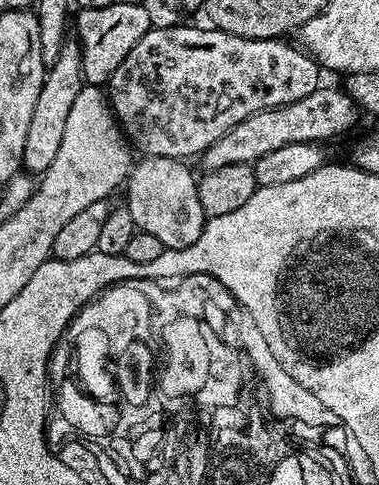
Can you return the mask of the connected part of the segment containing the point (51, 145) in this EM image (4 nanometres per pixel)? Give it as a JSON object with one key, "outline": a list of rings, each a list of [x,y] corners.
{"outline":[[[66,40],[55,64],[46,69],[43,88],[39,88],[39,100],[35,103],[35,112],[31,116],[31,125],[27,131],[27,141],[23,143],[21,165],[30,175],[40,176],[54,163],[62,146],[67,116],[70,115],[75,96],[79,95],[82,85],[81,47],[76,41]]]}

